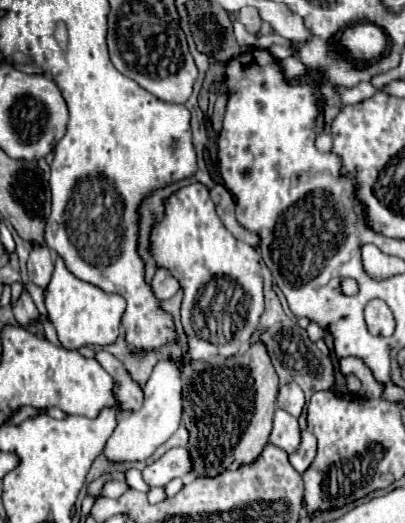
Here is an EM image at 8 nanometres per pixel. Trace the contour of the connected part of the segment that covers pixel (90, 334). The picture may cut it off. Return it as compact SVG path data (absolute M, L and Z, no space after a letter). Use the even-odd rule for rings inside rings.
M56 258L52 280L44 288L44 304L64 348L112 344L120 334L120 318L126 310L126 300L122 296L106 294L100 288L78 280L72 272L68 272L62 258Z

